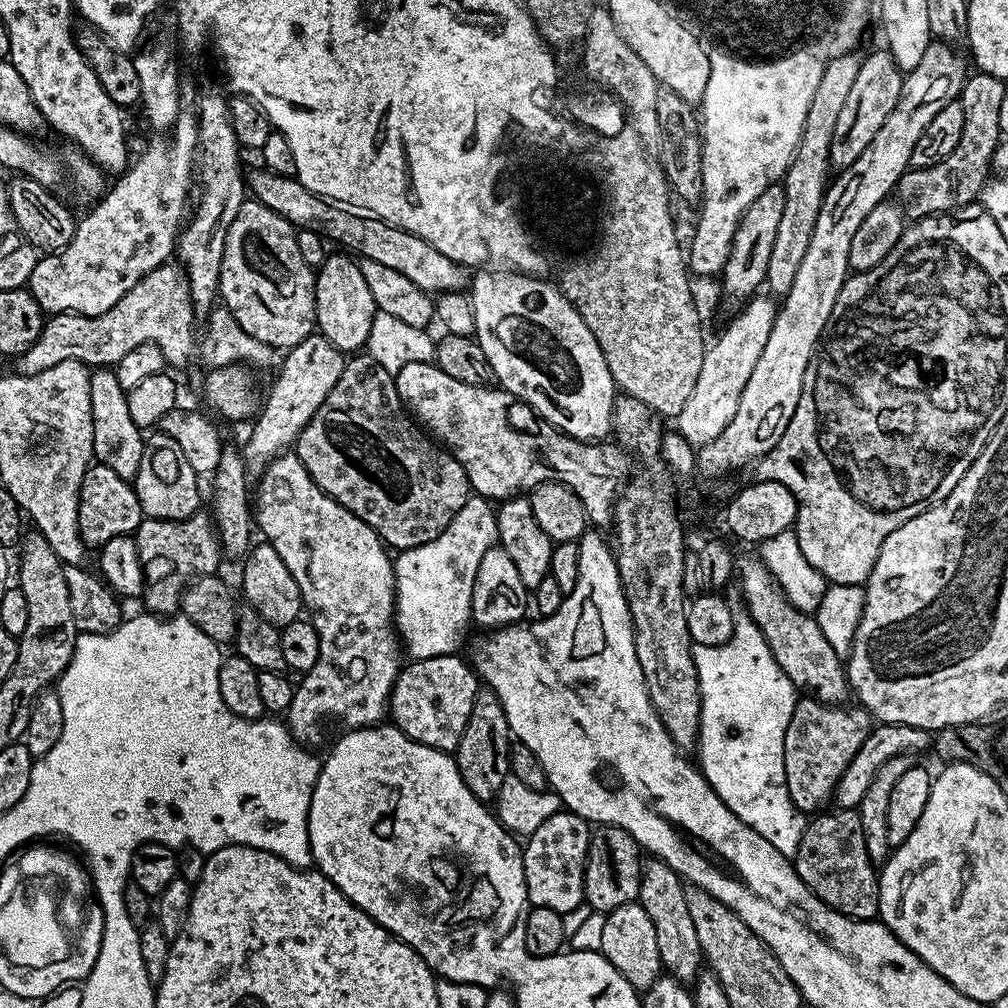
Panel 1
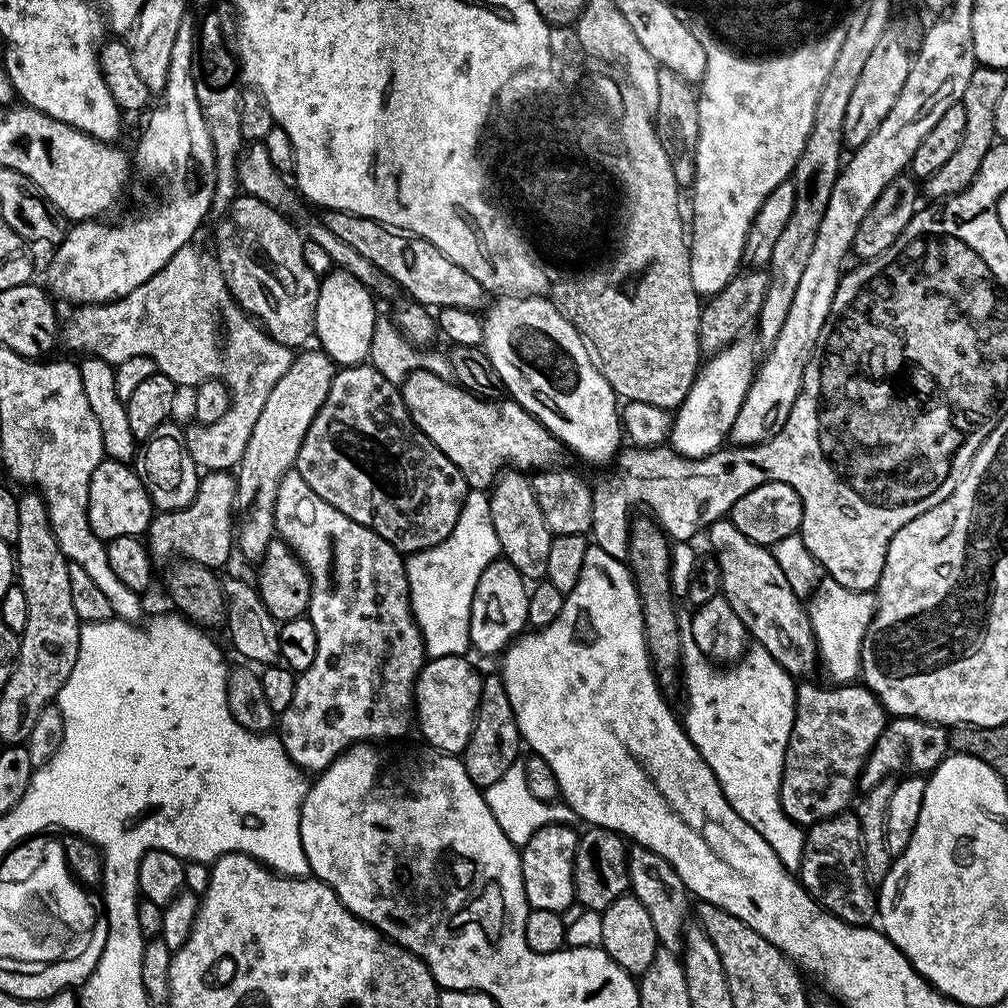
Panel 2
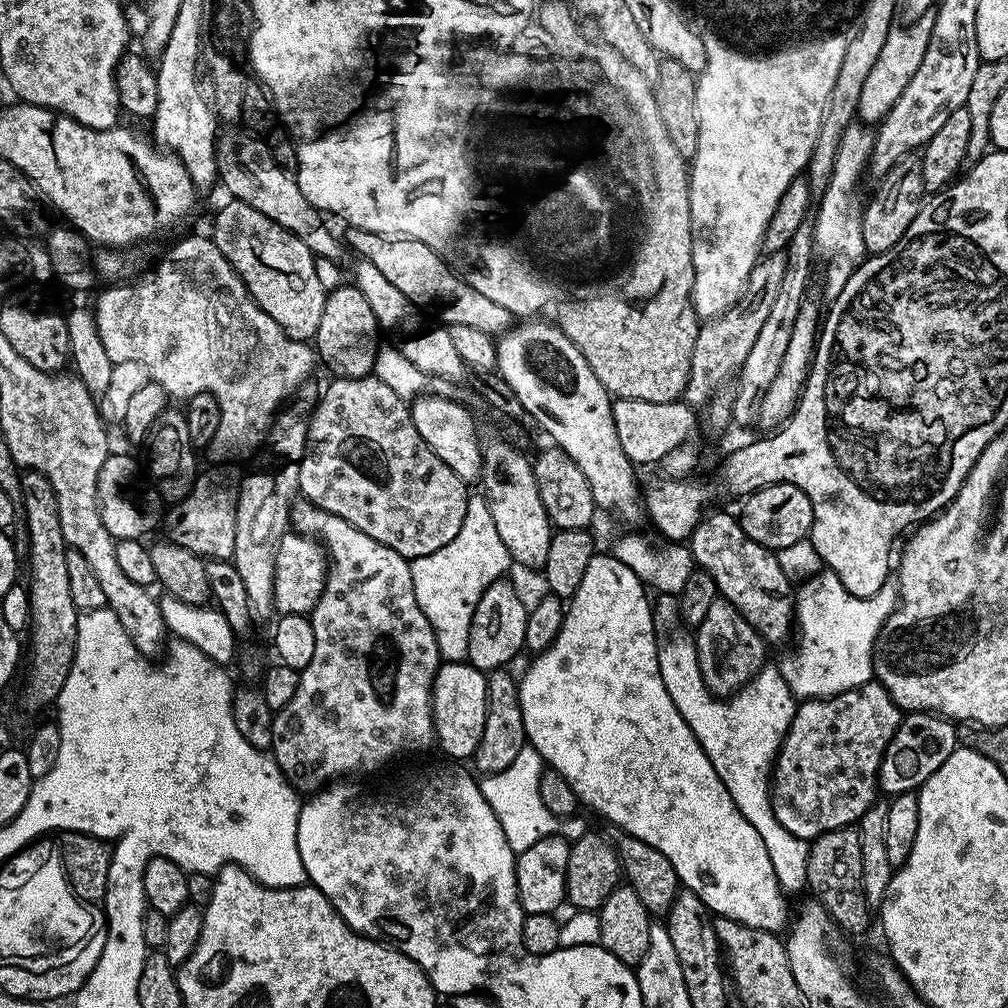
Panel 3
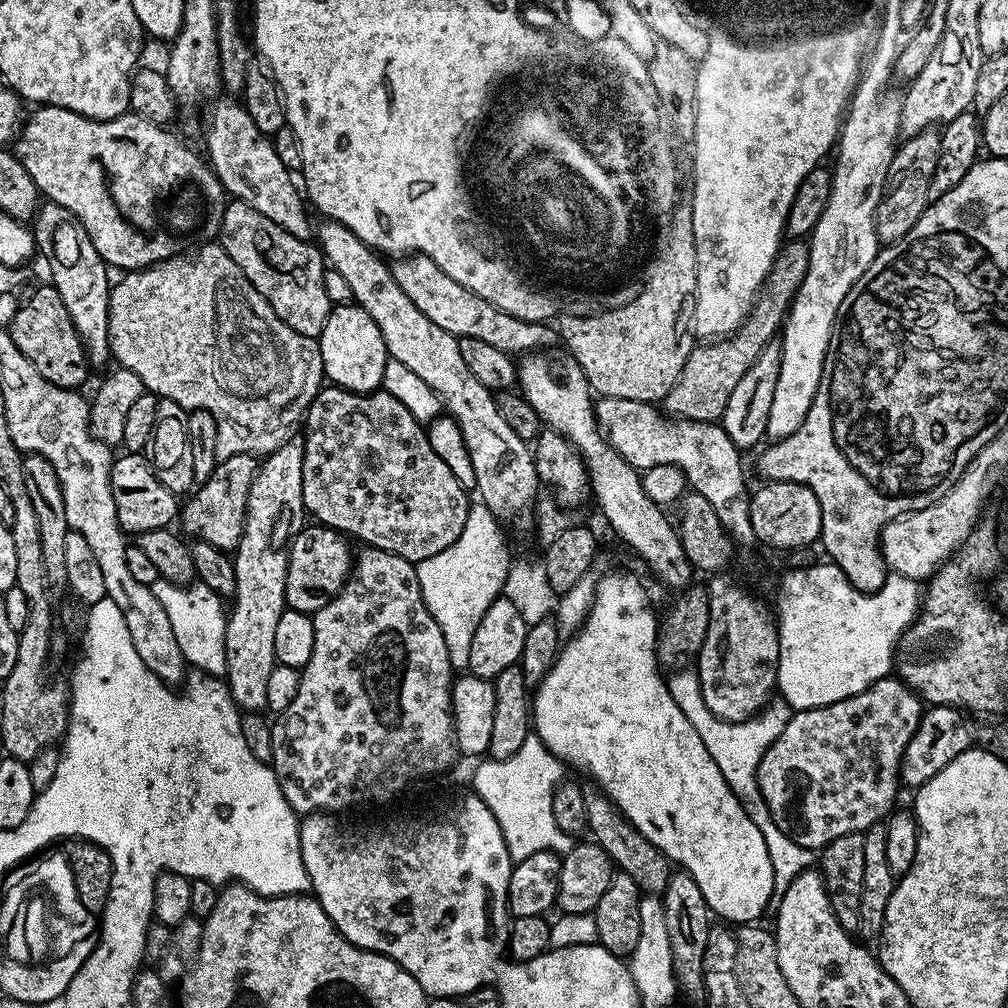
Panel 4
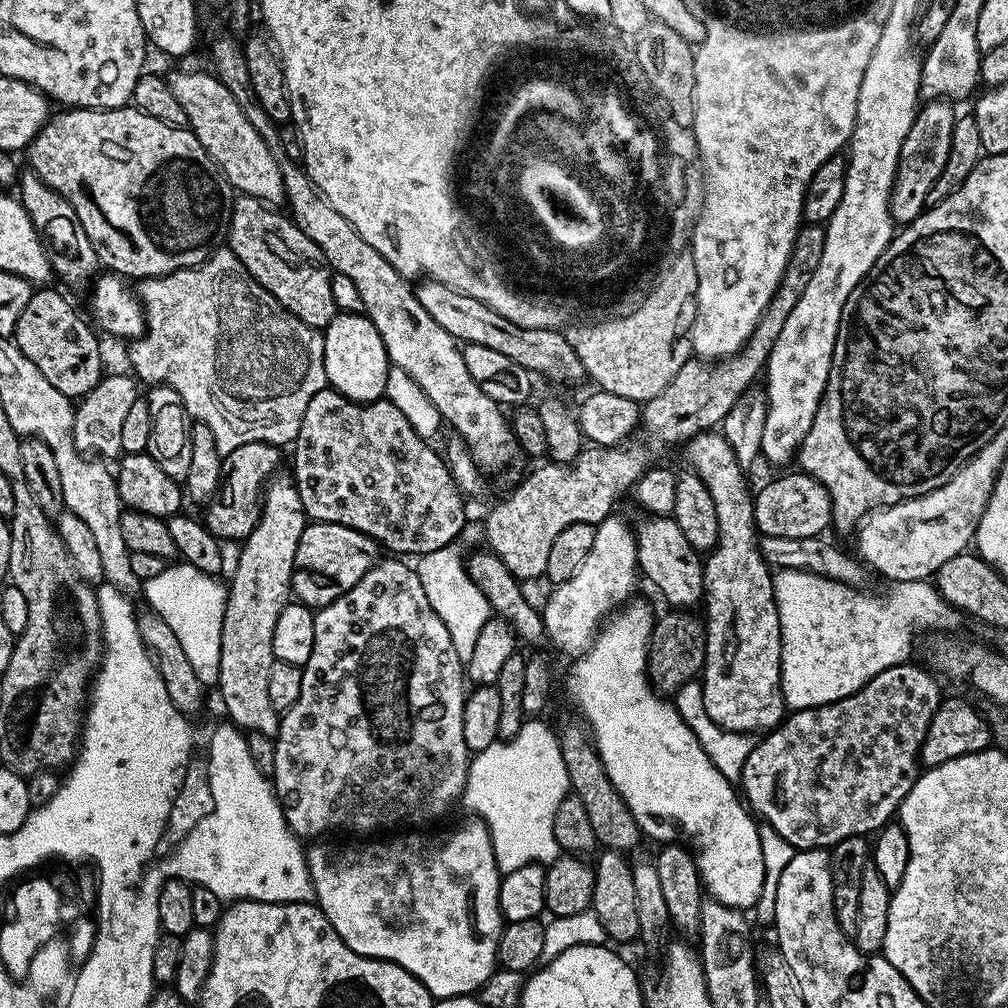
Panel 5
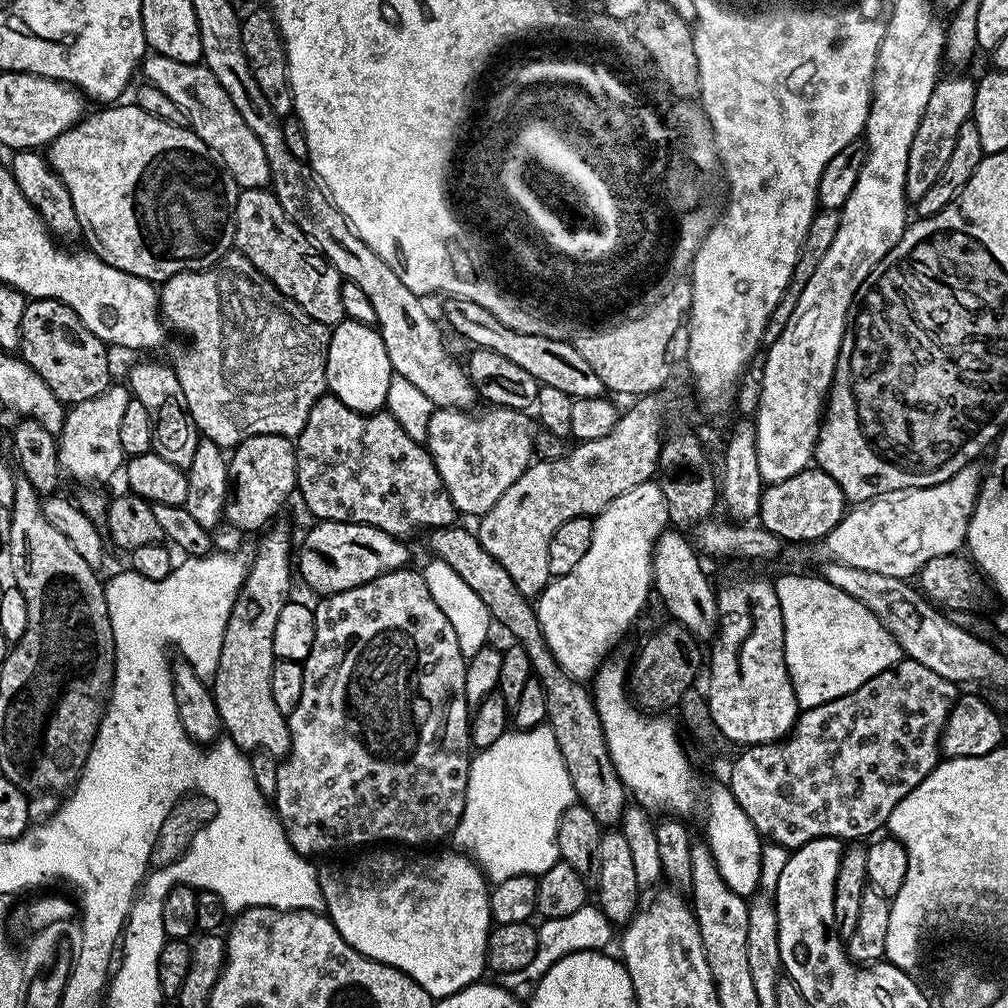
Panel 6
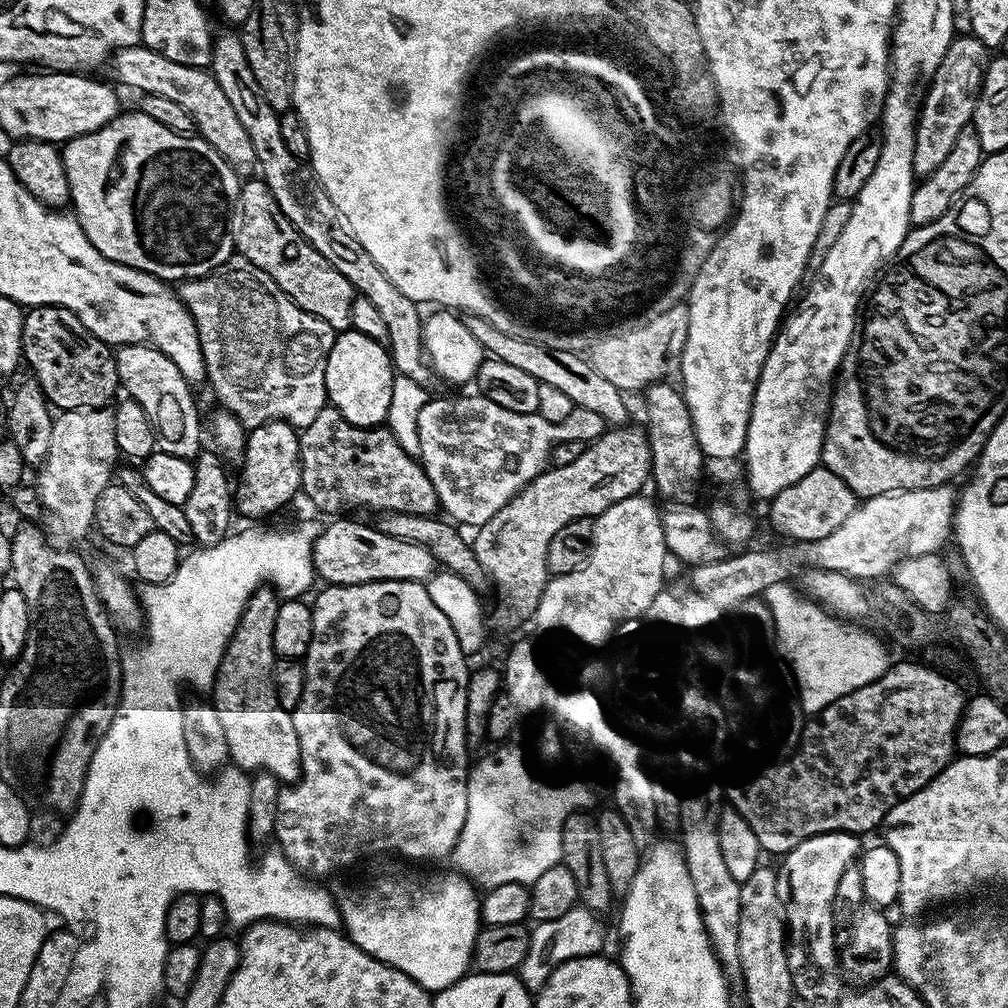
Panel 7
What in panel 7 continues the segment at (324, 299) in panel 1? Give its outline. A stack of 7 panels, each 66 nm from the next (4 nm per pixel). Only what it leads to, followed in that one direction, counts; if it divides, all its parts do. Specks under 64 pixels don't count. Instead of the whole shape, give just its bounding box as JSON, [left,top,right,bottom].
[326,330,394,428]

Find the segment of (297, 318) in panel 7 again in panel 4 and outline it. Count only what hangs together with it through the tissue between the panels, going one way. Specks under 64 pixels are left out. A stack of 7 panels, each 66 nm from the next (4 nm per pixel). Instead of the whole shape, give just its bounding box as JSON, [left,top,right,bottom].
[108,242,325,461]

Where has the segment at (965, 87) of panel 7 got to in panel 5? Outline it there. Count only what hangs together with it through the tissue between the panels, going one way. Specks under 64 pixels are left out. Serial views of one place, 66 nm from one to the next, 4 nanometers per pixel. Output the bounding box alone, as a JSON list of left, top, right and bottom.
[888,98,958,225]

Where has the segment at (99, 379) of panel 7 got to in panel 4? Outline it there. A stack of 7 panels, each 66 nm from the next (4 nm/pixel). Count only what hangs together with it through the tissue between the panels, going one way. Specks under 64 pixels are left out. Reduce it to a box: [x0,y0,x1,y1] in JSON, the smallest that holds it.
[7,286,90,389]

